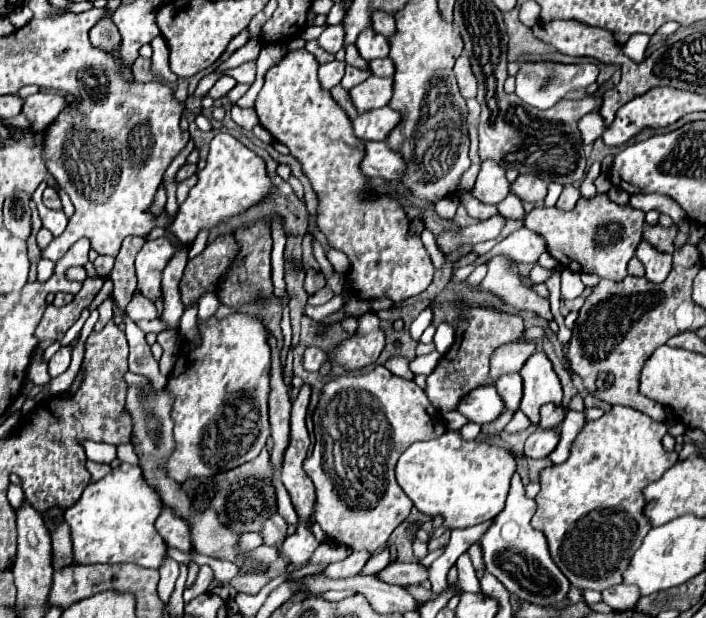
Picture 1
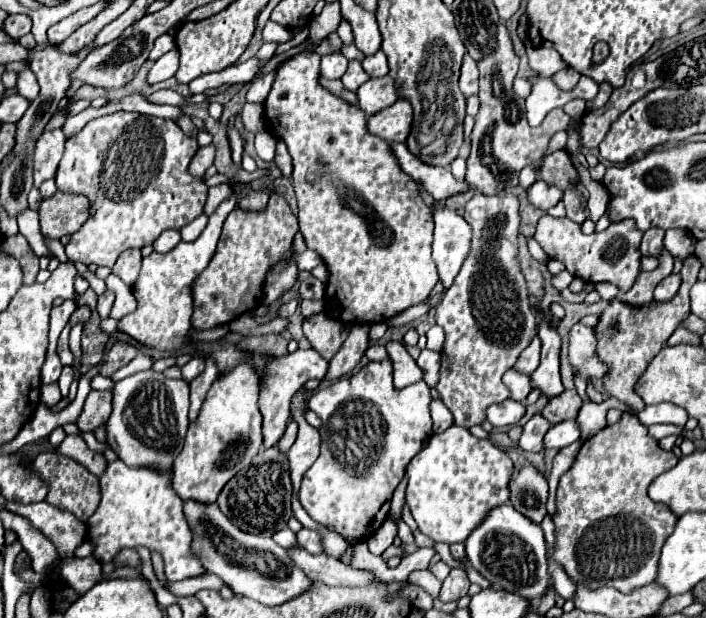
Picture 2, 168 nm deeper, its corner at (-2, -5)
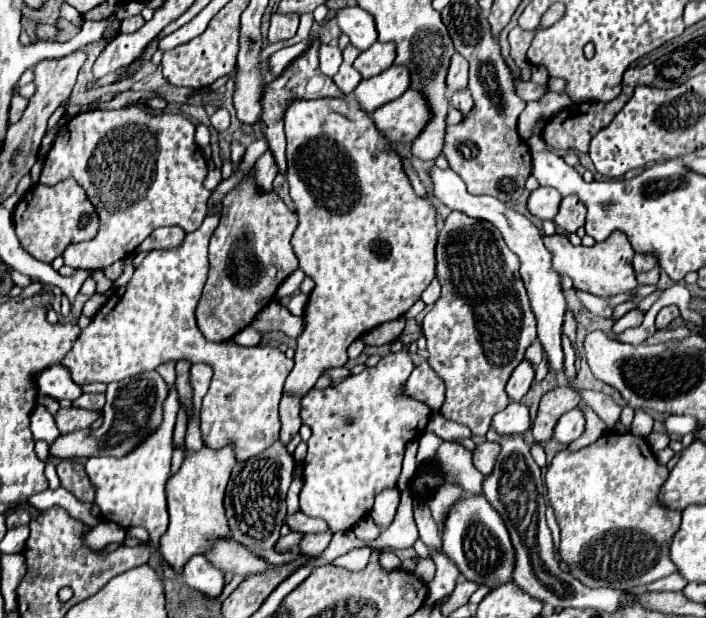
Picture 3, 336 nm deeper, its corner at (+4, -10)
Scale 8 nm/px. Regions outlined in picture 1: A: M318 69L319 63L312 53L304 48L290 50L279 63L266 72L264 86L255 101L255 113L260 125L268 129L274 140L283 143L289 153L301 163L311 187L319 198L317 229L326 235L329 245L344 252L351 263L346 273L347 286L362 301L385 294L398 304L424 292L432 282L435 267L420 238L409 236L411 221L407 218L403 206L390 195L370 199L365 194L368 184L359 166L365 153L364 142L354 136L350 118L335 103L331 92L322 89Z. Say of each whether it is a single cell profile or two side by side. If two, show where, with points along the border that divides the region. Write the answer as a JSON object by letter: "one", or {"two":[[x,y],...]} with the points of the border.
{"A":"one"}

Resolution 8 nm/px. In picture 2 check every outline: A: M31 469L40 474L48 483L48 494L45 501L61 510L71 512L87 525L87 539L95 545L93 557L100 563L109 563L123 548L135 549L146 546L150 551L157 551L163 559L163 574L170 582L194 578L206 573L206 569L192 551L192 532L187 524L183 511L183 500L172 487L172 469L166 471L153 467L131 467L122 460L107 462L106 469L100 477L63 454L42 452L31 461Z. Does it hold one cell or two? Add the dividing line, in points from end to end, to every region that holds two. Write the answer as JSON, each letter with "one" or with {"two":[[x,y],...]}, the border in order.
{"A":{"two":[[99,477],[99,503],[93,514],[84,522]]}}

